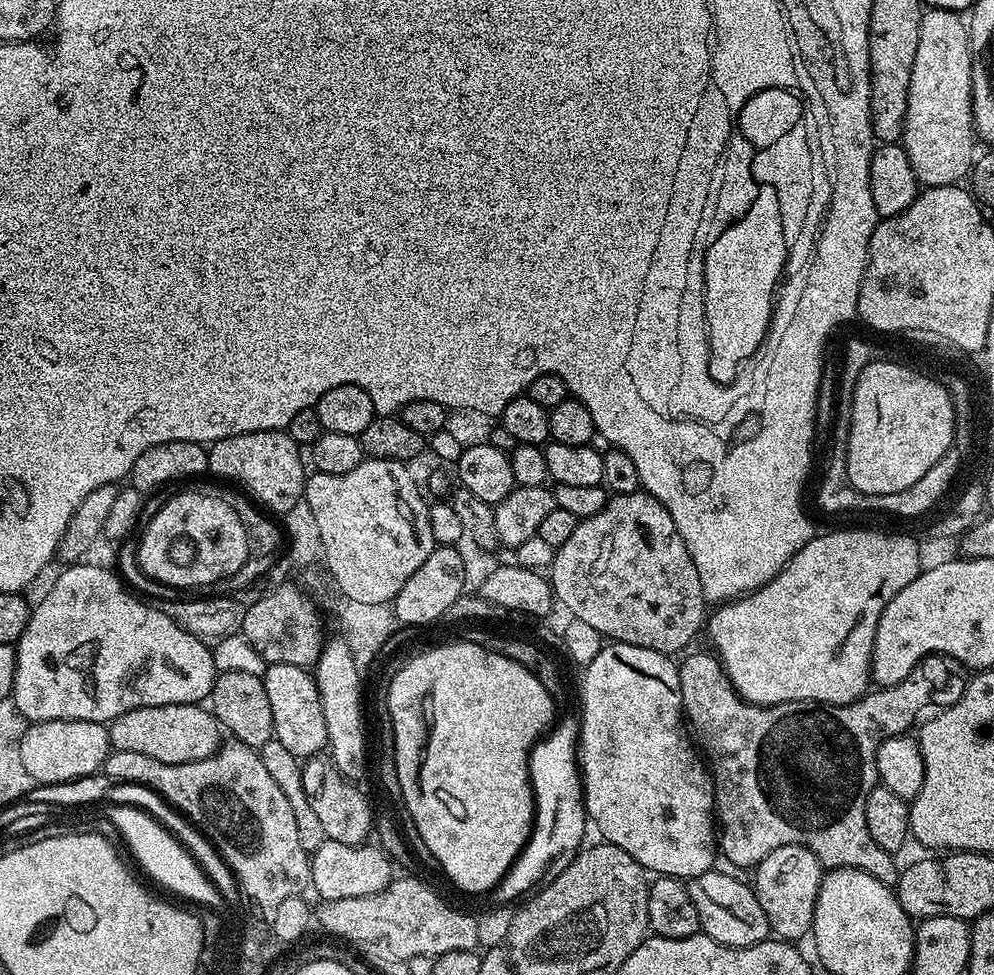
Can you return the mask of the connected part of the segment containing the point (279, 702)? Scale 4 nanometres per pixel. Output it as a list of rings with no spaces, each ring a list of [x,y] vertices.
[[[270,664],[262,679],[270,697],[270,710],[274,714],[274,738],[297,758],[312,758],[323,753],[320,751],[325,751],[328,735],[315,675],[308,668]]]

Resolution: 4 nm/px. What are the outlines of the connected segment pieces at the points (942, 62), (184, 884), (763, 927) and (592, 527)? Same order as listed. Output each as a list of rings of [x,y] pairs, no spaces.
[[[928,8],[918,34],[918,54],[914,54],[914,74],[910,74],[902,143],[916,175],[916,183],[924,188],[960,184],[963,176],[965,179],[969,175],[977,151],[978,137],[972,124],[972,47],[968,41],[967,23],[960,19],[957,13],[945,8]]]
[[[116,804],[107,809],[106,815],[114,822],[123,843],[128,843],[134,859],[140,863],[140,868],[156,884],[161,884],[168,892],[173,892],[181,901],[193,900],[205,909],[223,909],[224,896],[216,889],[216,884],[200,869],[200,864],[155,820],[147,816],[140,808],[127,808],[124,804]]]
[[[713,870],[692,877],[687,881],[686,887],[697,907],[703,935],[714,938],[719,944],[742,949],[760,940],[769,939],[768,923],[760,915],[753,889],[748,884],[726,878],[726,874],[718,874]]]
[[[641,490],[630,494],[622,494],[621,496],[612,496],[602,506],[602,510],[598,510],[592,517],[586,517],[577,523],[574,534],[570,534],[570,538],[566,538],[566,542],[562,542],[562,546],[555,549],[553,556],[556,556],[552,560],[552,572],[550,571],[553,597],[558,601],[559,607],[561,604],[569,612],[567,615],[571,619],[581,620],[587,622],[589,626],[594,626],[594,630],[599,632],[601,637],[618,644],[642,646],[646,650],[677,654],[676,652],[680,651],[680,653],[683,653],[689,647],[687,644],[699,632],[701,635],[706,624],[706,611],[704,612],[706,601],[704,587],[698,578],[698,570],[690,558],[690,550],[686,550],[686,542],[682,542],[682,534],[678,534],[678,526],[674,526],[674,518],[670,518],[666,506],[662,506],[662,502],[658,502],[658,498],[654,498],[648,492]]]

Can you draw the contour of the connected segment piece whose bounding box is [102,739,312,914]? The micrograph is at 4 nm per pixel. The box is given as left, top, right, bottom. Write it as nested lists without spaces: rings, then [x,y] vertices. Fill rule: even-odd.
[[[229,739],[213,756],[185,764],[158,762],[158,758],[146,758],[146,754],[133,754],[131,750],[112,750],[104,759],[102,772],[109,781],[141,784],[157,792],[166,803],[181,808],[216,843],[236,875],[241,894],[258,911],[270,914],[285,898],[309,891],[310,853],[302,850],[294,810],[290,810],[290,802],[286,802],[278,782],[262,766],[257,749]]]

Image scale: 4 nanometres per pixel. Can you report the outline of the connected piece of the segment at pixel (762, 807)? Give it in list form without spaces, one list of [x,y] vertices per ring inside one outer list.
[[[711,651],[691,652],[678,664],[684,720],[710,769],[712,786],[716,789],[714,816],[718,821],[719,855],[743,868],[755,869],[766,854],[784,844],[797,844],[814,853],[825,869],[857,868],[878,878],[878,882],[895,885],[898,867],[892,861],[893,853],[875,844],[866,824],[867,796],[878,785],[876,751],[883,740],[905,735],[908,727],[917,723],[919,708],[937,704],[935,707],[943,710],[962,698],[966,680],[956,673],[961,671],[961,664],[951,656],[927,656],[902,682],[892,688],[869,691],[849,704],[815,704],[803,700],[765,706],[751,704],[736,693]]]

